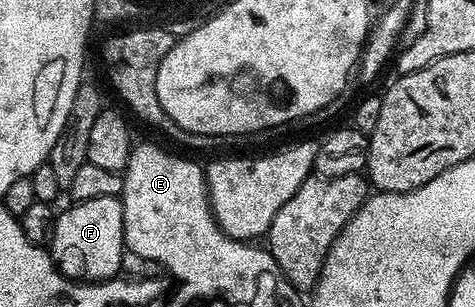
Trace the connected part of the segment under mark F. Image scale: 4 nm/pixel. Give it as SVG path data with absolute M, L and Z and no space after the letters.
M117 197L90 198L71 205L56 218L50 255L56 269L70 280L99 282L117 275L126 257L124 246L124 205Z

